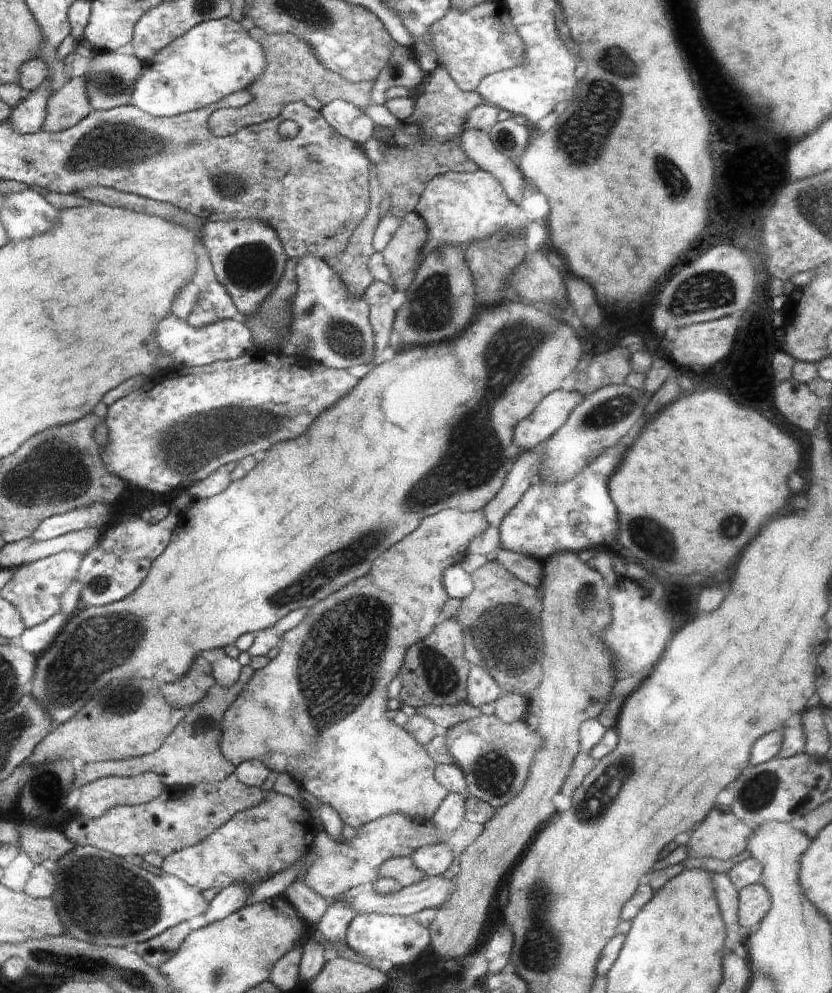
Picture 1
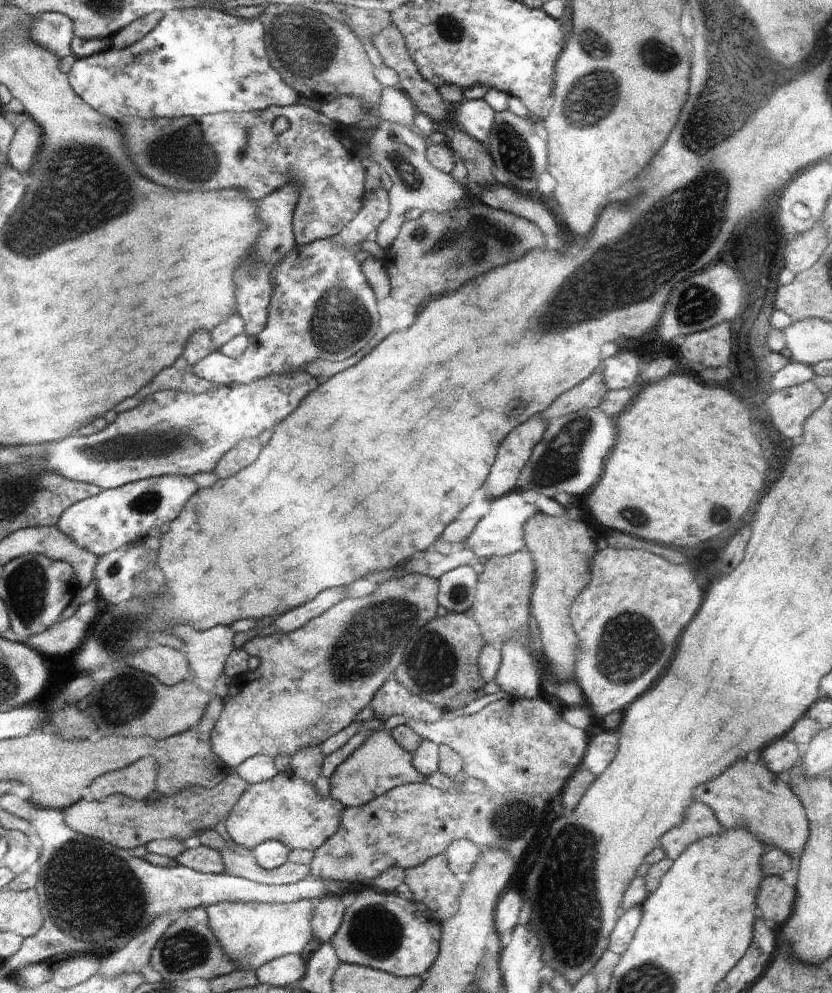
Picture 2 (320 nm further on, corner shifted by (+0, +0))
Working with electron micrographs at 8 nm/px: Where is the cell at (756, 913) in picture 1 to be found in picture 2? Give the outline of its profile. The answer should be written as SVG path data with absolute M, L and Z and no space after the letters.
M766 876L760 884L758 906L766 920L784 924L792 914L794 898L796 898L796 890L792 886L788 886L782 878Z

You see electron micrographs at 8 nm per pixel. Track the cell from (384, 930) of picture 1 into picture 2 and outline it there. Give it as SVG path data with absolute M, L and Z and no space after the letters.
M371 888L356 894L329 943L340 963L372 967L399 977L422 976L438 956L440 926L426 905Z

